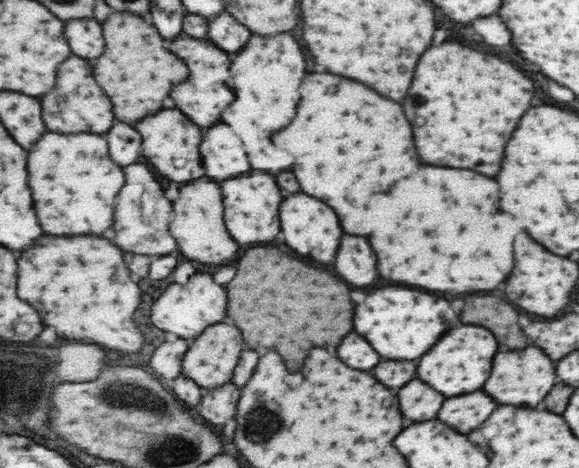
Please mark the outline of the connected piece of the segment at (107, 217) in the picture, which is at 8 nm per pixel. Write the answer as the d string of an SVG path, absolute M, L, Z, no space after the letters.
M47 132L29 154L29 174L45 232L55 236L103 236L113 224L115 196L125 178L121 168L109 160L107 142L101 136Z

